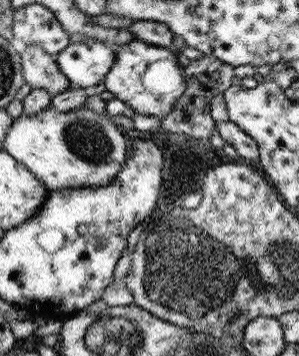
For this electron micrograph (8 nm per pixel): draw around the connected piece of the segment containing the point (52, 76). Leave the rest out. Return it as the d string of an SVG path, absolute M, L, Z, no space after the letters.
M27 45L18 55L23 80L29 84L31 89L45 89L52 97L71 85L63 76L62 71L58 69L51 55L40 46Z

